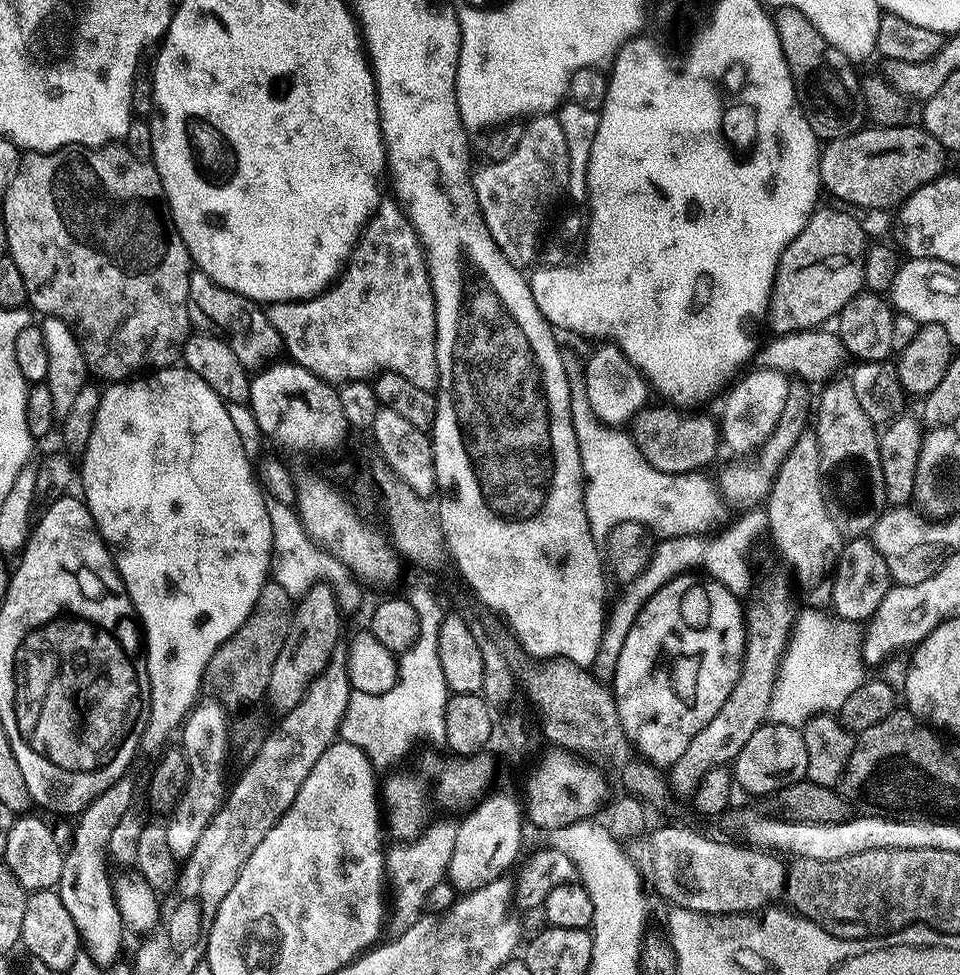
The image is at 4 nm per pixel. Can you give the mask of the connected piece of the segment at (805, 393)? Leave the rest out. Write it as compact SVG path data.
M796 378L789 383L786 407L782 410L782 418L779 419L774 434L766 440L762 447L756 449L751 458L745 459L748 461L744 465L732 464L721 472L720 480L718 479L718 492L729 505L750 504L746 506L756 506L759 505L756 504L759 500L761 503L767 497L773 482L776 481L777 470L780 469L785 457L794 450L798 438L806 431L814 412L814 392L812 396L811 390L803 384L804 382L803 379Z

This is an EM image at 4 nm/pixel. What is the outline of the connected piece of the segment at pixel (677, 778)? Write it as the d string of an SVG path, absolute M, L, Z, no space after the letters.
M781 572L774 573L772 580L765 582L761 594L753 598L752 605L750 603L747 605L748 633L744 647L744 662L740 667L738 682L730 692L730 698L726 698L722 710L718 710L718 714L714 714L714 718L710 718L710 722L706 722L706 726L702 726L702 730L694 734L694 739L690 741L690 746L686 746L682 758L678 758L678 762L670 765L667 778L677 797L691 797L698 782L702 782L706 770L731 765L742 750L742 746L750 742L754 730L758 730L766 723L770 694L774 690L780 659L786 651L790 631L794 626L791 624L794 588L789 577Z

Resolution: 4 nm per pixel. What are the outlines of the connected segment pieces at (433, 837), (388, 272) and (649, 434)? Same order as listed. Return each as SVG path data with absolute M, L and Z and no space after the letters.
M440 820L432 824L413 844L400 844L397 848L389 847L386 852L386 876L396 887L396 916L403 922L411 922L420 919L426 908L426 901L430 890L438 886L448 875L450 858L454 858L454 842L456 841L456 824L453 821Z
M388 198L381 203L376 212L364 225L363 233L356 242L356 249L346 265L346 270L341 272L334 286L320 293L319 296L312 296L308 300L287 300L281 304L273 304L267 309L268 320L274 326L274 330L280 335L280 343L285 353L289 352L295 363L301 364L306 370L313 372L319 380L339 386L348 380L368 380L382 372L397 372L402 378L414 382L414 386L422 386L422 390L435 393L440 386L440 375L438 374L438 358L436 357L436 303L434 302L434 290L428 263L424 260L424 247L420 245L418 234L414 226L408 221L404 209L400 207L395 199Z
M676 406L652 407L641 408L630 422L630 435L642 458L646 458L654 470L675 476L707 469L707 464L716 456L716 447L721 447L722 444L722 433L717 421L708 416L683 416Z

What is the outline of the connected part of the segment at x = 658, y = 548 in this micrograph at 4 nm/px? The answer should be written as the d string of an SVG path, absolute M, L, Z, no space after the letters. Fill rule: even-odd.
M750 510L742 520L729 523L723 530L715 534L702 536L665 536L655 545L650 562L638 578L627 581L620 592L620 597L611 601L606 612L606 623L600 649L596 655L594 675L597 680L611 681L614 670L618 666L618 654L622 654L622 646L626 643L626 634L630 634L630 626L638 618L638 614L675 576L685 576L703 570L712 579L717 580L726 590L743 597L744 591L752 584L752 568L748 565L748 555L752 552L752 543L756 535L768 526L768 514L764 510Z

